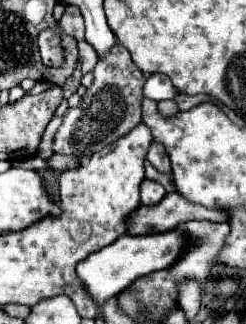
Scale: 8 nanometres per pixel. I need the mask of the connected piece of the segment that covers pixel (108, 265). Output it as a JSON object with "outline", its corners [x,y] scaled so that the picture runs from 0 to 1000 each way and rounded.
{"outline":[[[663,716],[663,722],[622,722],[622,728],[484,728],[459,753],[329,802],[313,815],[313,852],[337,870],[337,889],[354,895],[386,944],[411,951],[443,920],[476,914],[565,852],[687,827],[687,809],[703,809],[736,784],[752,753],[760,753],[752,728],[720,716]]]}

